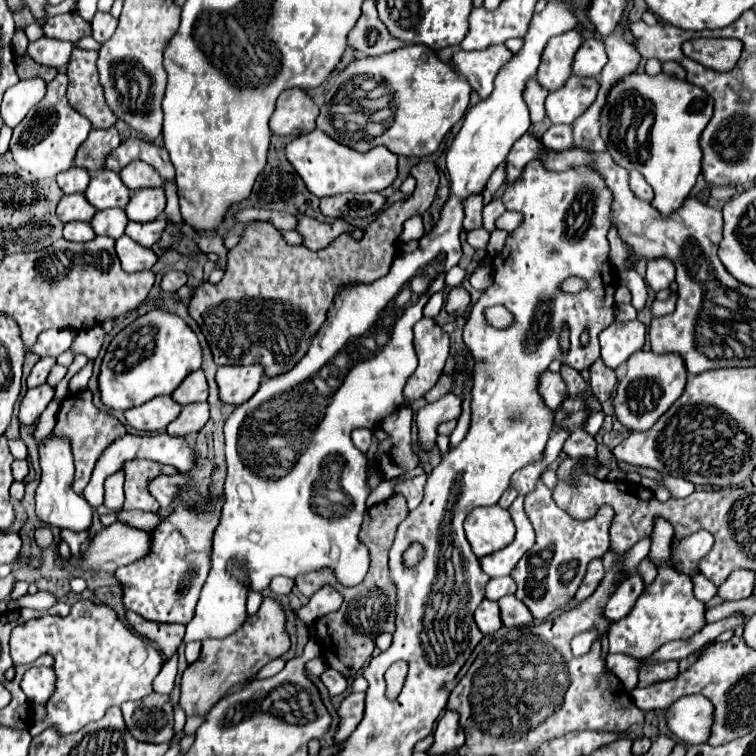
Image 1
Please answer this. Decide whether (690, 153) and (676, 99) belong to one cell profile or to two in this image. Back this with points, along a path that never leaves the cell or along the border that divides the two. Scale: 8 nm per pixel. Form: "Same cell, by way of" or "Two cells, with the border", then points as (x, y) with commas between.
Same cell, by way of (672, 127)

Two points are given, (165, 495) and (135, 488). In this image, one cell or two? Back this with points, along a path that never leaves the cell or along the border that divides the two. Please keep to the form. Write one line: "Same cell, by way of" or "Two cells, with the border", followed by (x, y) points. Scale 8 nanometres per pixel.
Two cells, with the border (160, 510), (160, 504), (152, 497), (151, 492), (148, 491), (148, 481), (160, 475), (175, 475), (179, 472)

